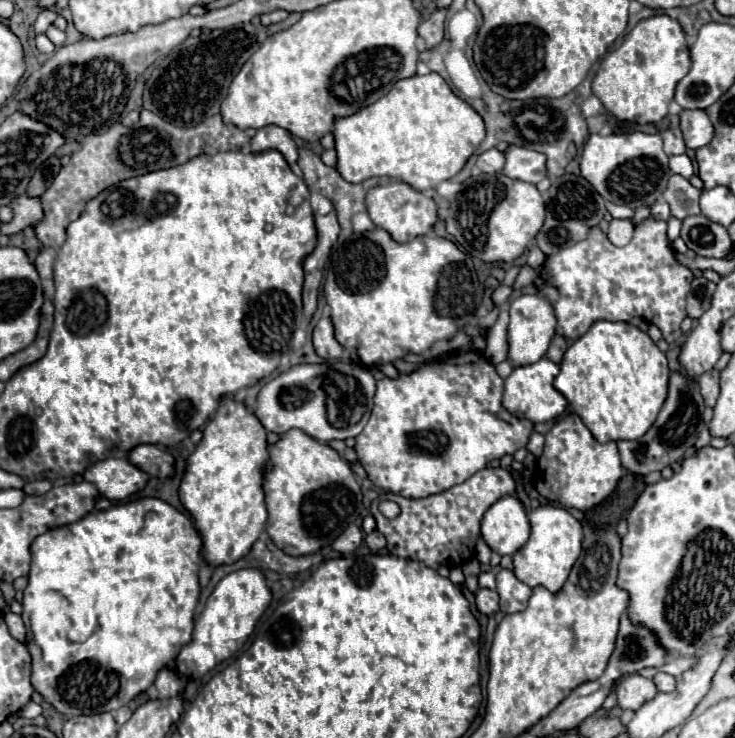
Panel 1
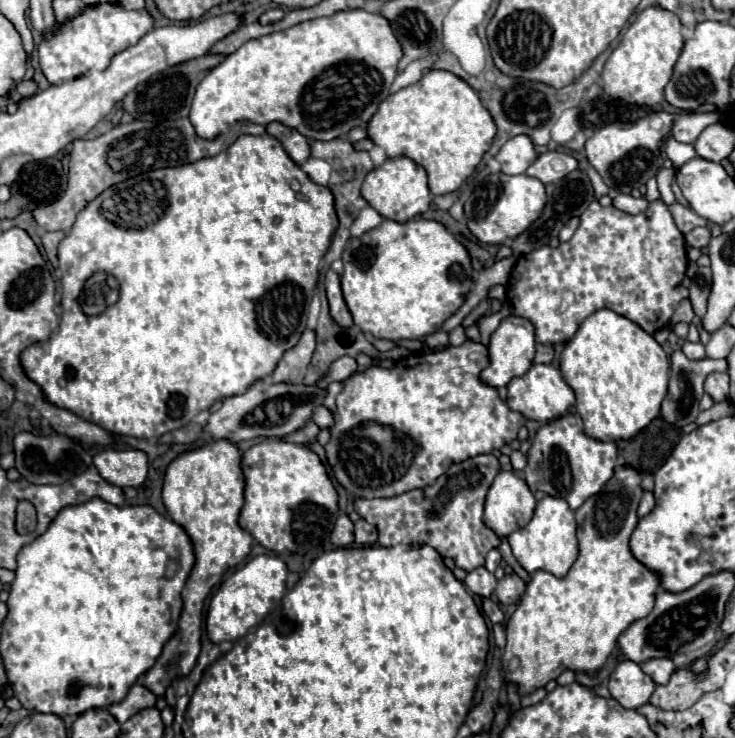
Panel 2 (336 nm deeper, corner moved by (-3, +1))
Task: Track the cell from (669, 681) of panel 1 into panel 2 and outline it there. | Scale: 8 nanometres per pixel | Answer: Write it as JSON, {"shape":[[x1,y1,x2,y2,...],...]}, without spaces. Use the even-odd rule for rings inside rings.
{"shape":[[652,659,652,661,646,661,644,665,642,665,642,671,646,673,646,675,650,675,652,679,654,679,654,683,658,683,658,685,664,685,664,683,668,683,668,679,670,679,670,675,676,671,676,667,674,667,674,663,672,663,672,659]]}

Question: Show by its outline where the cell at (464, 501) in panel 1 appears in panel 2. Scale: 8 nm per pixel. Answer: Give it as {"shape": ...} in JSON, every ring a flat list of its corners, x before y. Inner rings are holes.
{"shape":[[476,455,462,463,454,463,442,477,424,489,414,489,392,499,356,499,354,509,378,529,380,545,430,545,442,557,454,559,464,571,472,571,482,567,486,553,500,545,500,539,482,519,488,487,498,473,500,463,494,455]]}

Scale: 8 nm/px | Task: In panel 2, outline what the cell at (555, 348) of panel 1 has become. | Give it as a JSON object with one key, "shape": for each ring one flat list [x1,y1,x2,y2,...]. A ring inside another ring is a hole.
{"shape":[[538,343,536,345,536,363,552,363,554,359,554,349,550,345,544,345,544,343]]}

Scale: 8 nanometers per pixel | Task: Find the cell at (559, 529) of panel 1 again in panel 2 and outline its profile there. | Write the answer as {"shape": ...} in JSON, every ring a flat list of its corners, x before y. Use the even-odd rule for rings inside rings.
{"shape":[[546,495,542,501,538,501,532,521,526,527,514,531,508,537,508,543,516,561,528,571,528,575,532,575,534,571,548,571,554,577,564,577,578,557,574,511,570,511,564,499]]}

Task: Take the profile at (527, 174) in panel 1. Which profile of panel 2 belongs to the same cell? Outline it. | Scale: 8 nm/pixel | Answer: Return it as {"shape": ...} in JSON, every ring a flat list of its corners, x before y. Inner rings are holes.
{"shape":[[546,151,526,169,526,175,540,179,542,183,558,183,570,171,578,167,578,161,562,151]]}

